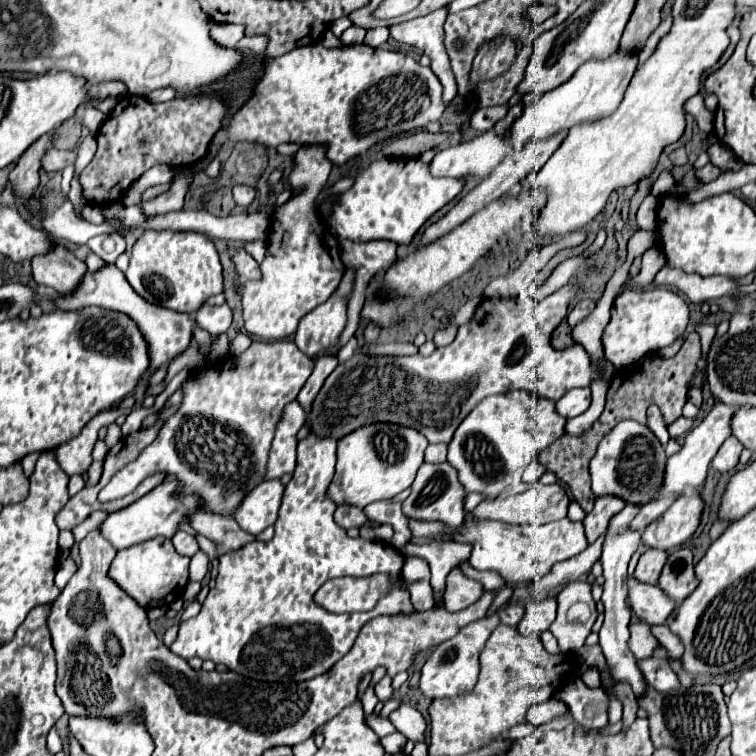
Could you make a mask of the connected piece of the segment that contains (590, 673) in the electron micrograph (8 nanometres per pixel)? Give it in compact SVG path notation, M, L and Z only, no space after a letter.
M589 667L588 671L581 675L582 681L590 688L599 687L601 684L600 673L597 667Z

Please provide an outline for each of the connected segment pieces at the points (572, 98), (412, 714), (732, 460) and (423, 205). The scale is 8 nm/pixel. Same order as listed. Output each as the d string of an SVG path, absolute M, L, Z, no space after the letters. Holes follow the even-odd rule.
M617 49L607 59L589 59L567 83L545 93L537 103L531 103L525 107L525 113L513 123L509 131L509 141L513 149L521 149L529 139L547 139L549 135L555 135L557 131L569 129L577 123L603 119L605 115L611 115L617 109L617 105L623 101L625 89L635 69L637 69L635 51ZM627 55L629 55L629 61L621 61L621 59L627 59Z
M397 699L385 701L385 705L383 705L379 715L381 717L389 717L391 723L395 725L395 729L407 741L413 741L413 743L423 741L425 739L425 729L427 729L427 723L425 723L423 715L411 705L401 705L401 707L399 705L401 705L401 701L397 701Z
M729 437L729 439L721 445L721 449L717 451L717 455L713 457L711 467L717 469L717 471L721 471L721 473L731 471L731 469L739 463L741 451L743 451L743 445L741 445L735 437Z
M381 159L373 161L361 173L355 175L355 183L345 193L331 199L331 217L327 219L329 233L337 235L337 239L351 239L351 241L375 241L385 239L397 245L409 245L413 235L419 227L441 207L453 201L465 187L465 181L459 179L437 179L429 173L429 163L421 159Z

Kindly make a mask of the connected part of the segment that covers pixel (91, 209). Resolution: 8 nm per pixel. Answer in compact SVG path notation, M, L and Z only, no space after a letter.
M85 205L81 211L82 218L93 224L101 224L105 221L101 208L96 205Z

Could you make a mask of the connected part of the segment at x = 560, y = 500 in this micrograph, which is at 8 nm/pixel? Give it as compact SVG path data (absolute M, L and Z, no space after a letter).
M537 483L529 491L519 493L519 495L501 497L495 501L481 501L473 509L473 517L481 519L481 521L505 521L505 523L513 523L513 525L543 525L543 523L563 519L567 515L567 505L569 505L569 499L567 499L565 491L559 487L559 483L553 483L553 485Z

